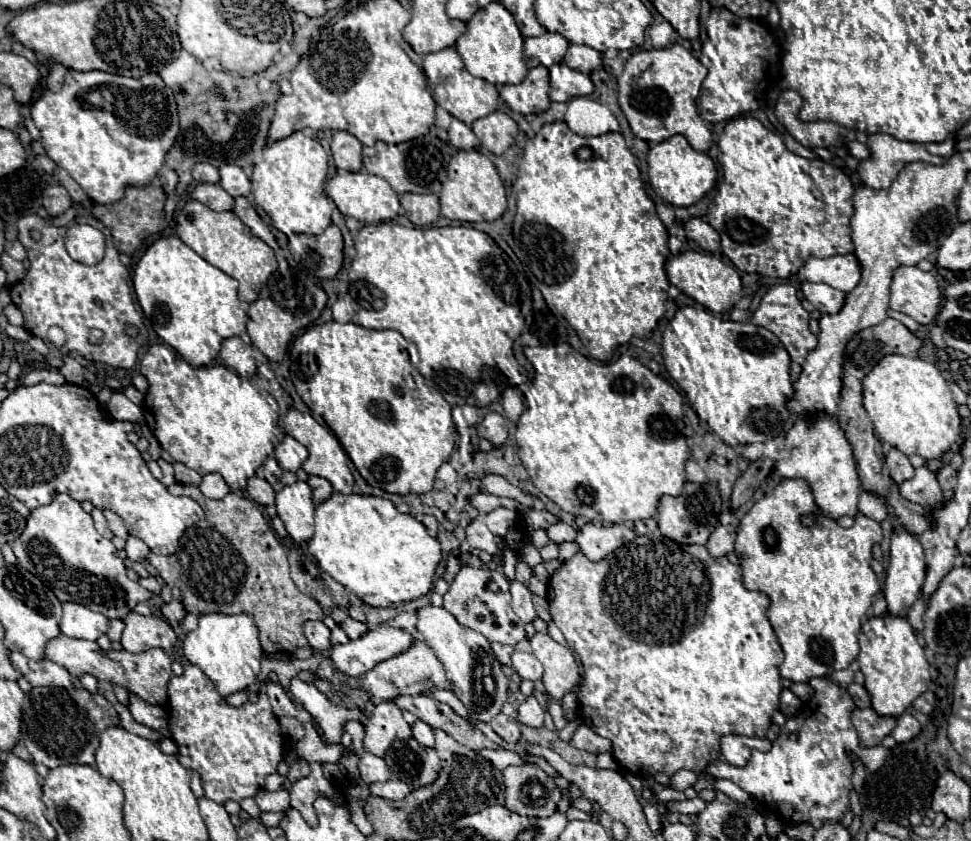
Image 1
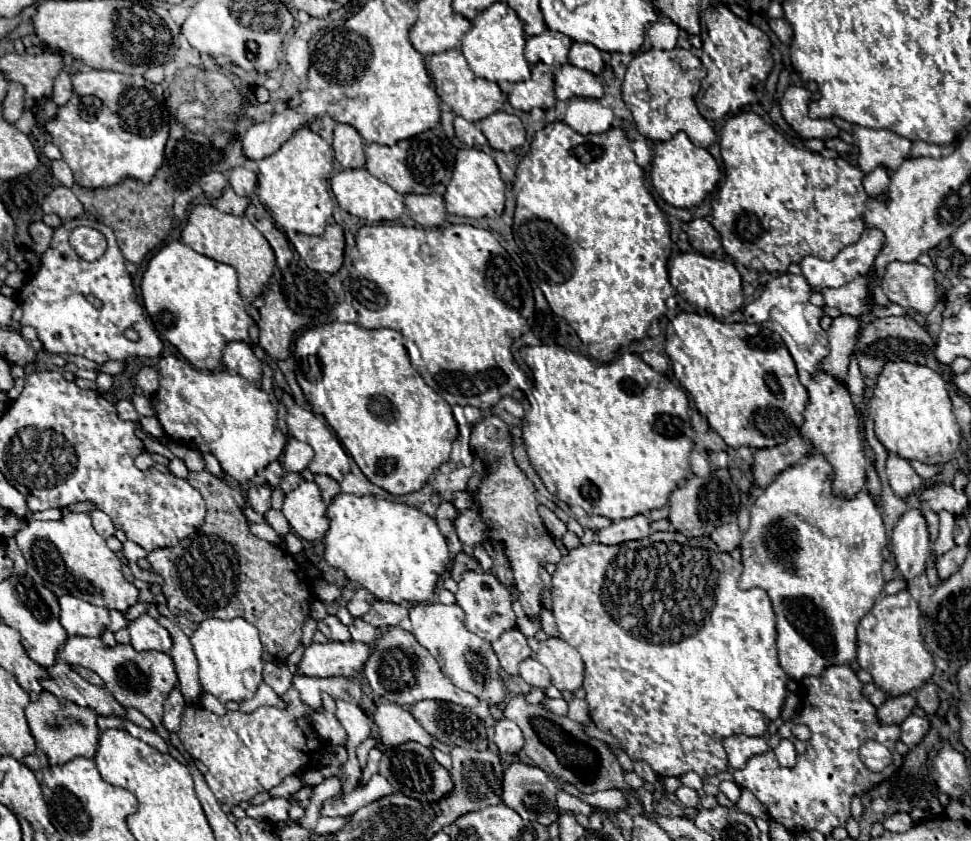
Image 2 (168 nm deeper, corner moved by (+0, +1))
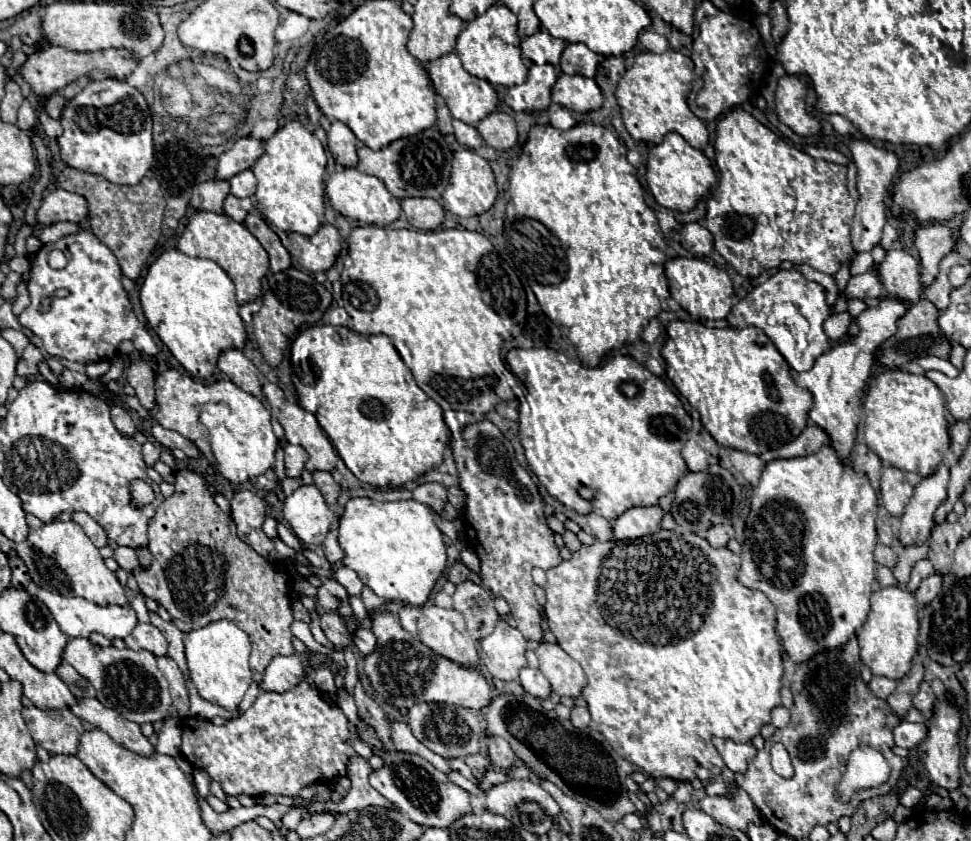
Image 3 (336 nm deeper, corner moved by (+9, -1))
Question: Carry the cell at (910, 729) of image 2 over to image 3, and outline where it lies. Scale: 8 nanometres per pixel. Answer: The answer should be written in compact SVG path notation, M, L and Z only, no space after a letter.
M902 720L896 728L894 728L894 742L900 748L914 748L924 736L926 736L926 724L912 724L908 720Z

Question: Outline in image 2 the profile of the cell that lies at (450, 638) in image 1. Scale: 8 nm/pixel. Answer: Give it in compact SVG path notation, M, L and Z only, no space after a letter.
M441 602L435 604L415 604L409 612L411 624L413 624L413 634L419 644L423 644L433 658L439 662L441 670L463 690L475 694L483 702L489 704L499 704L505 698L503 684L499 678L499 660L491 648L491 644L477 634L469 632L463 624L465 612L461 606L451 604L445 606Z

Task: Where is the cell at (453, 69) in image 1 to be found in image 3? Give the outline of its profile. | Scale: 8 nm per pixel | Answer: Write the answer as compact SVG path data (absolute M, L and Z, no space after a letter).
M450 52L450 54L444 54L432 62L426 64L428 68L428 74L430 74L430 80L432 80L432 86L436 90L436 94L440 94L446 102L446 106L450 108L452 116L474 126L478 124L482 118L486 118L488 114L492 114L496 110L496 104L498 104L498 94L494 90L494 86L486 80L480 80L480 78L474 78L470 76L464 68L462 68L462 62L460 58L456 56L456 52Z

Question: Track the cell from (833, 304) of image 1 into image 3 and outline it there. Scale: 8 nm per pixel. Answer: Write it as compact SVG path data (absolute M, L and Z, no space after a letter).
M864 272L860 276L852 276L844 288L844 296L868 300L868 298L880 298L884 296L884 286L880 286L880 280L876 272Z

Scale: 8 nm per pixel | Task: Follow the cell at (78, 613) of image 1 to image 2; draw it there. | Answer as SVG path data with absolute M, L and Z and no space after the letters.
M61 596L61 624L69 636L101 636L103 630L117 632L129 626L123 612L107 610L75 596Z

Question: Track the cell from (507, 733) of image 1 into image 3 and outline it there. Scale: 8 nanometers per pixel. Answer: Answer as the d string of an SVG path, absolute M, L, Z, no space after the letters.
M490 736L488 738L488 756L490 756L494 766L504 768L504 770L512 768L514 762L516 762L516 754L512 752L510 744L500 736Z

